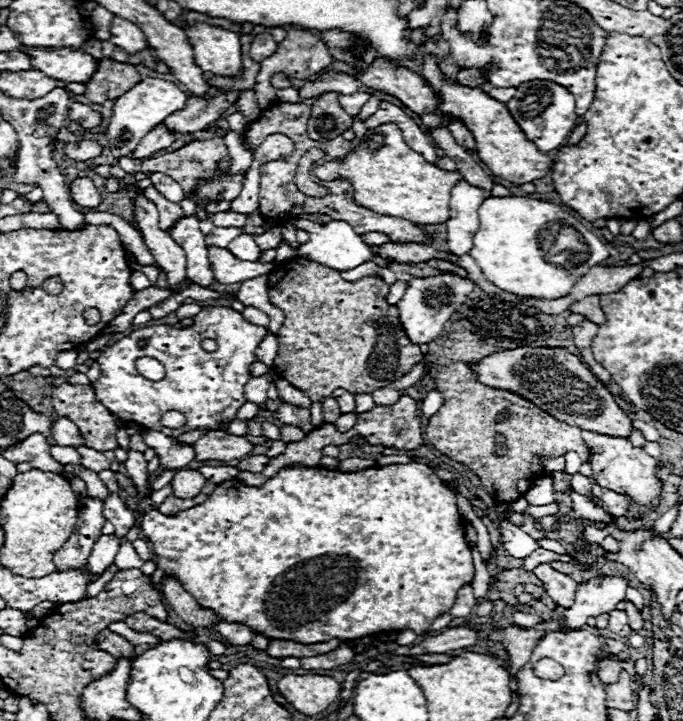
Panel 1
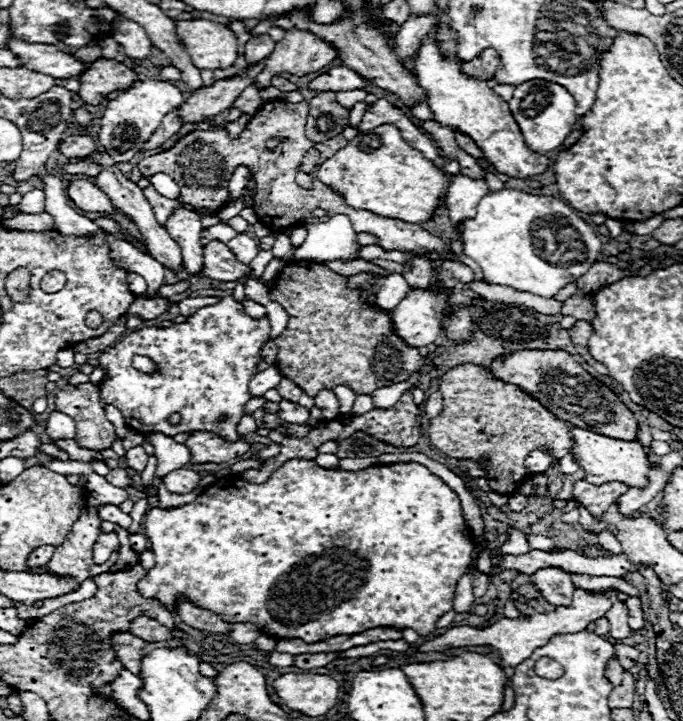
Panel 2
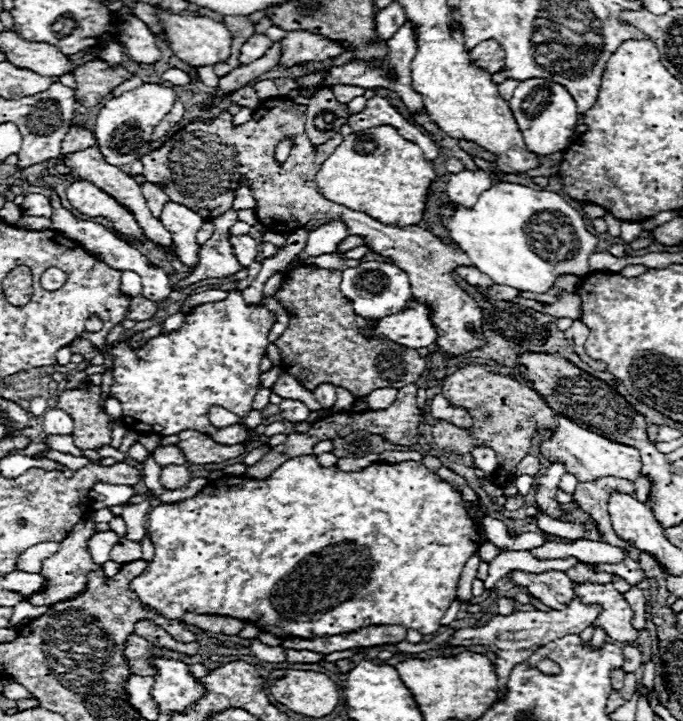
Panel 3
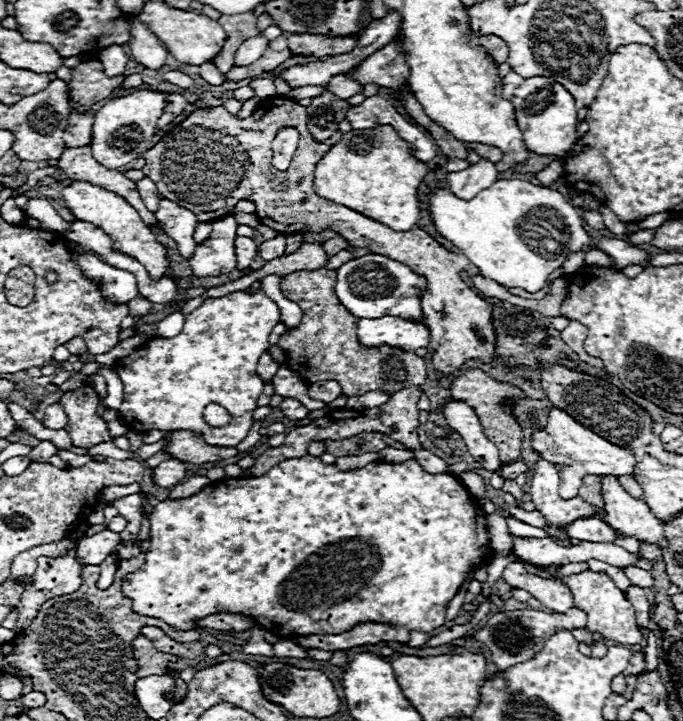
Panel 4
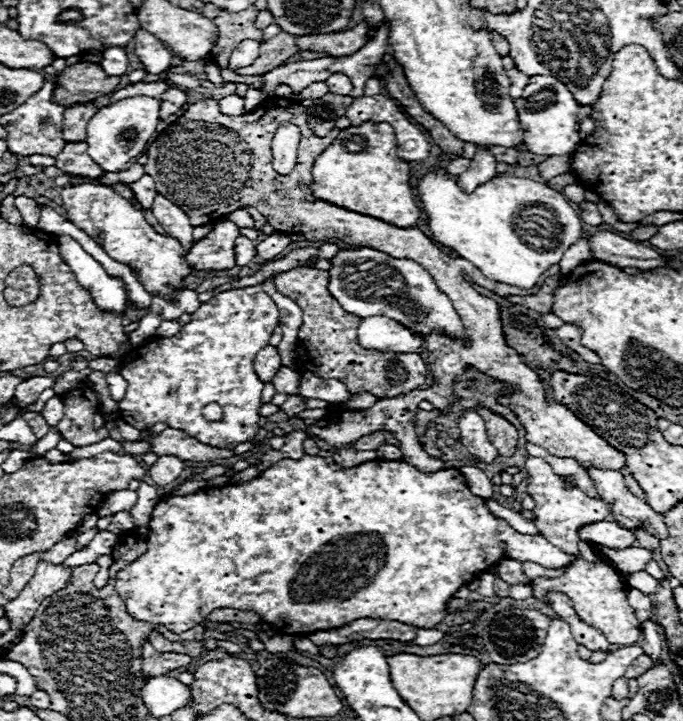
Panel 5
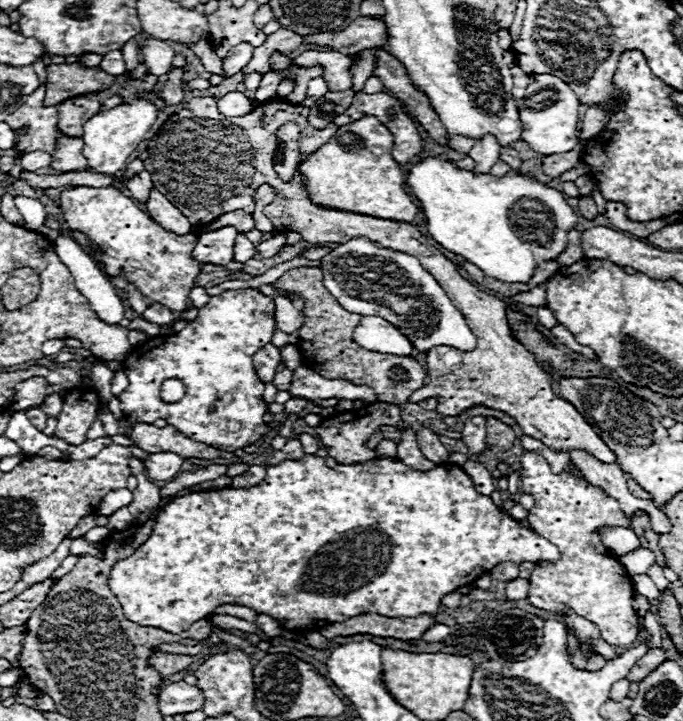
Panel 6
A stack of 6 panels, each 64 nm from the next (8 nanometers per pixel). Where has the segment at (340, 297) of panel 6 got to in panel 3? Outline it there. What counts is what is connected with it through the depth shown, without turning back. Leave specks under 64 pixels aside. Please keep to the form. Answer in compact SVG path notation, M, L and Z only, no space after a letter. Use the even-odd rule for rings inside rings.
M362 260L362 266L344 270L340 290L344 292L344 296L348 296L354 302L356 314L366 316L366 318L384 318L388 314L396 314L404 310L406 302L412 298L408 276L400 268L386 262Z

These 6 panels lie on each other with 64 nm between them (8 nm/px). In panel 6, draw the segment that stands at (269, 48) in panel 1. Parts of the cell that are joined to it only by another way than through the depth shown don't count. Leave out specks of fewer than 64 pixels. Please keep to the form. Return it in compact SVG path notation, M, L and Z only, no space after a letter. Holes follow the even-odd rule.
M242 42L242 44L234 46L228 52L228 58L224 58L224 72L228 76L238 74L252 60L252 54L254 54L254 46L248 44L248 42Z

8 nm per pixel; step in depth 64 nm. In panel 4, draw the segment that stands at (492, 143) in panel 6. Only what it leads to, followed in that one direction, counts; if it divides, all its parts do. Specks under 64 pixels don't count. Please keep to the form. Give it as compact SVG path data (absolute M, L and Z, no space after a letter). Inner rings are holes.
M480 160L478 164L468 166L462 172L452 172L448 174L448 186L454 196L470 200L474 198L480 190L492 186L492 182L498 180L498 170L492 162Z

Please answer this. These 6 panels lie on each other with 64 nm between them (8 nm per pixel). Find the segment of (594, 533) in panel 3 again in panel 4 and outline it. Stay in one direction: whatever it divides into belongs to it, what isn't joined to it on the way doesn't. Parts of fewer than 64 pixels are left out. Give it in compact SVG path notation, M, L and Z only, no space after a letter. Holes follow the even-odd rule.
M516 508L516 510L512 510L512 514L514 514L518 520L522 520L522 522L526 522L526 524L530 524L530 526L536 526L536 528L548 526L546 518L544 518L538 510L534 510L534 512L524 512L522 508ZM580 518L580 520L574 520L572 524L564 526L564 532L570 538L574 538L574 540L588 538L588 542L614 542L614 538L618 536L616 530L612 530L600 518Z

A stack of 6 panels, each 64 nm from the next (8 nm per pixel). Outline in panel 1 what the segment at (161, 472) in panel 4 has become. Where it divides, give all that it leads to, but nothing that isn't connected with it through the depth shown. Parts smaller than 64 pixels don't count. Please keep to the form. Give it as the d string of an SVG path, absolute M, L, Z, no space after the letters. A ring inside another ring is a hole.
M180 470L172 480L172 488L178 498L196 498L204 484L206 478L196 470Z

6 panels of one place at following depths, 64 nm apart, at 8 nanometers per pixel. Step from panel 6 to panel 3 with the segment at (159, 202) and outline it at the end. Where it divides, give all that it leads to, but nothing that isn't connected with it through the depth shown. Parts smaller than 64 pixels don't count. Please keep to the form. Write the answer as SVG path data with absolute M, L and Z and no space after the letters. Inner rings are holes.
M168 202L168 206L164 206L160 220L164 222L164 228L172 234L176 242L176 254L180 262L194 268L198 264L200 248L196 242L196 232L202 228L204 220L190 208L176 202Z

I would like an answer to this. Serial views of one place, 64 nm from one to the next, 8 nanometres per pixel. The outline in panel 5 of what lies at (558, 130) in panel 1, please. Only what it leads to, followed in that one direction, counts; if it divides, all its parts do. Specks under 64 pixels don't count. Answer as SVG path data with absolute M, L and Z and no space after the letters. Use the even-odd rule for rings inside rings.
M532 76L528 86L524 88L524 96L514 100L518 110L520 126L524 130L524 144L534 154L544 156L564 156L580 144L578 134L578 102L572 92L558 82L554 76Z

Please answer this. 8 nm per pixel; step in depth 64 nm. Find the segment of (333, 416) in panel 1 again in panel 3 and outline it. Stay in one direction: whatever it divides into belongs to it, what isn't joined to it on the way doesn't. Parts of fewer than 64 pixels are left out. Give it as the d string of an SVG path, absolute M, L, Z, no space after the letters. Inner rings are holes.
M320 384L314 392L314 398L322 404L322 408L326 410L326 414L334 414L334 402L336 402L336 388L332 384Z

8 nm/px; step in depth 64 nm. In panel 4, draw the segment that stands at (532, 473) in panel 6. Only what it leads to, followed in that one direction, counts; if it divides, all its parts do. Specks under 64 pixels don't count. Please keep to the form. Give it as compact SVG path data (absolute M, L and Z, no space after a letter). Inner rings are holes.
M536 462L532 466L534 474L530 480L530 496L532 502L536 504L536 510L540 510L544 514L544 518L548 518L548 522L552 524L552 528L548 530L556 542L566 544L568 546L568 536L566 534L558 534L556 526L564 524L564 522L572 522L576 518L590 518L594 516L594 508L577 495L570 500L562 500L558 496L558 470L554 464L550 462ZM586 570L576 576L566 576L564 582L572 590L574 604L580 606L582 610L588 610L588 630L600 632L604 638L620 642L620 644L638 644L642 640L632 604L626 600L624 592L618 590L606 574Z

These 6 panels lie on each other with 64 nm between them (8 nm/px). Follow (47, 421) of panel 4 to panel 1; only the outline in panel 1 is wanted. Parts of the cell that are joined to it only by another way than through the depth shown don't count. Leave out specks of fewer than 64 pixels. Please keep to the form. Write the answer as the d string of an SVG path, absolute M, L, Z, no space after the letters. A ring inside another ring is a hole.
M58 418L52 426L52 436L58 446L84 446L84 438L74 422L68 422L66 418Z

